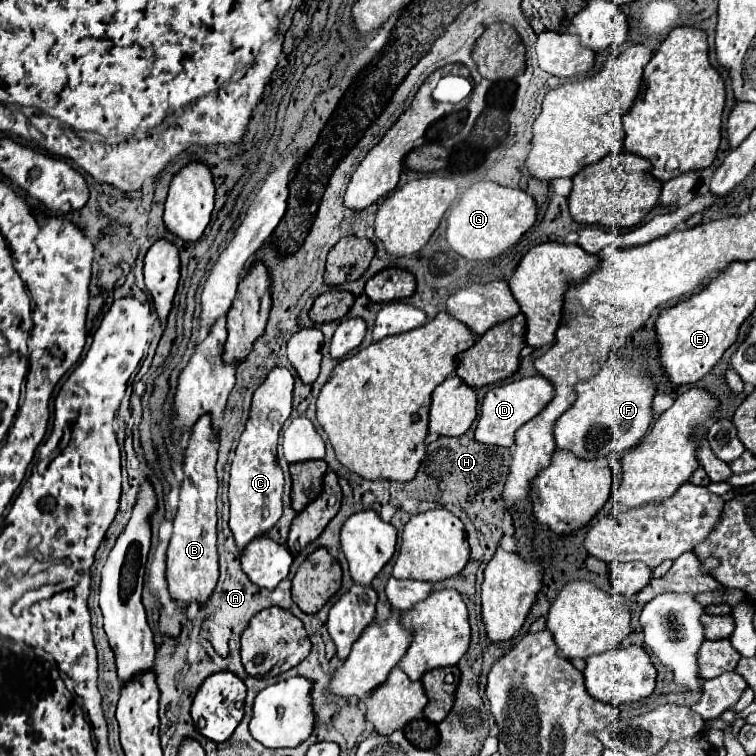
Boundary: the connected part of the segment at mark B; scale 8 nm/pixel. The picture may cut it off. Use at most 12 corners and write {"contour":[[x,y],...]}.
{"contour":[[192,426],[166,558],[174,600],[218,580],[218,430]]}

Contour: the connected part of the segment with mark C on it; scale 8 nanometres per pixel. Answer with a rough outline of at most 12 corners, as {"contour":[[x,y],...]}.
{"contour":[[274,368],[252,396],[230,466],[236,546],[282,518],[278,434],[294,378]]}

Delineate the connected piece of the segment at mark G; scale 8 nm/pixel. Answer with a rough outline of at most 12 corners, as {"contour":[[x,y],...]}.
{"contour":[[482,180],[450,208],[446,240],[490,260],[534,226],[528,192]]}

